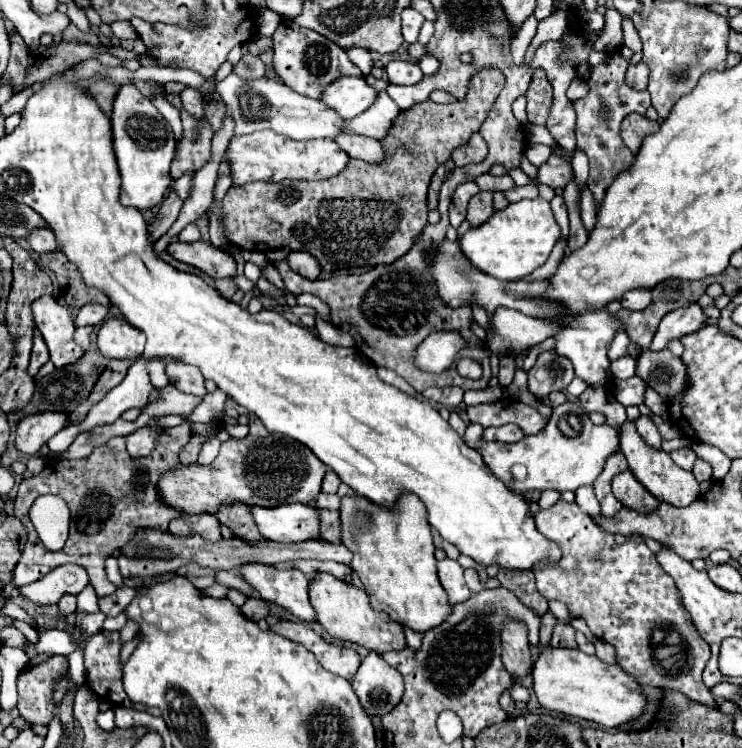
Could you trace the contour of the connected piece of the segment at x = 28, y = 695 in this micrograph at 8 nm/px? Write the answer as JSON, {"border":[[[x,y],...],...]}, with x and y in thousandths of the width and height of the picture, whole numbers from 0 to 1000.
{"border":[[[73,877],[67,880],[65,885],[57,885],[51,890],[46,890],[43,896],[32,896],[27,904],[24,904],[24,949],[27,949],[27,957],[35,963],[35,965],[51,965],[51,968],[59,968],[65,971],[70,957],[78,955],[81,963],[84,963],[84,971],[89,979],[97,979],[100,976],[100,957],[97,957],[97,939],[100,939],[100,922],[92,925],[92,930],[86,930],[84,941],[73,941],[70,939],[70,920],[75,914],[75,909],[81,909],[81,901],[86,901],[86,893],[89,890],[89,880],[86,877]]]}

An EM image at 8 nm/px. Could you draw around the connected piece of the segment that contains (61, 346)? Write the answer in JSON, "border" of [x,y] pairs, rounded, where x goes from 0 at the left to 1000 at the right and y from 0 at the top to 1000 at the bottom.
{"border":[[[57,396],[43,406],[43,417],[49,439],[57,444],[67,468],[67,481],[75,492],[86,492],[113,476],[113,468],[100,457],[102,436],[89,409],[70,396]]]}

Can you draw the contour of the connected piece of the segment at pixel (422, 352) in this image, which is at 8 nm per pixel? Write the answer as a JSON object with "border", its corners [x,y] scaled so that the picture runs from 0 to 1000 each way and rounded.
{"border":[[[585,444],[561,468],[561,487],[569,497],[598,497],[628,463],[617,444]]]}

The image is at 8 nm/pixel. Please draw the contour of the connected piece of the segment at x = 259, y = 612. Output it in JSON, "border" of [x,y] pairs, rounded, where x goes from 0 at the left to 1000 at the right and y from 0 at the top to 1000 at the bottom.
{"border":[[[334,799],[334,802],[329,805],[329,810],[323,810],[323,818],[326,818],[332,826],[348,832],[348,829],[358,826],[358,821],[361,821],[361,810],[358,810],[353,802]]]}

